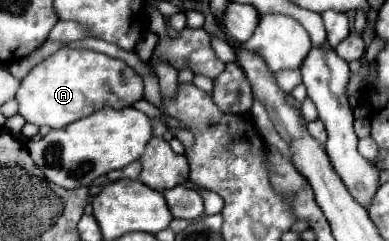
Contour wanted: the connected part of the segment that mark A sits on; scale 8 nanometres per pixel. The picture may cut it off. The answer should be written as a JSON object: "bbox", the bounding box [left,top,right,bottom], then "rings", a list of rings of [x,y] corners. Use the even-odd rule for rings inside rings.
{"bbox":[16,48,142,128],"rings":[[[60,48],[56,54],[34,66],[16,92],[18,112],[24,116],[24,120],[48,128],[62,128],[74,120],[98,112],[104,106],[132,106],[142,98],[142,78],[126,62],[100,52],[70,48]]]}

